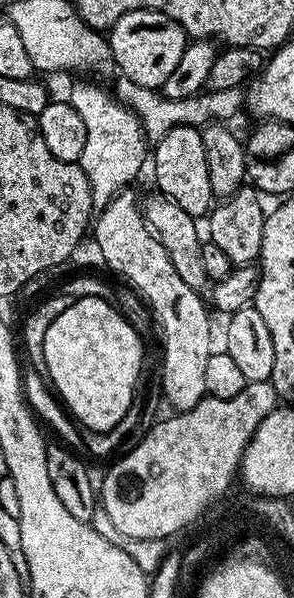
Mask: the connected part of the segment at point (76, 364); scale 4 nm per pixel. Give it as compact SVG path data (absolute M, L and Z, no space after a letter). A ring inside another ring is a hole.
M97 296L75 298L70 309L59 314L46 332L47 378L70 415L80 415L80 419L84 419L84 423L92 423L92 427L112 427L112 423L124 415L128 395L132 395L132 379L142 374L140 366L144 363L144 343L139 333L111 306L113 304L109 300Z

